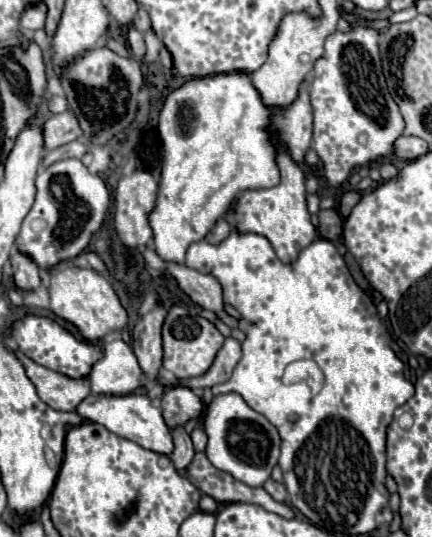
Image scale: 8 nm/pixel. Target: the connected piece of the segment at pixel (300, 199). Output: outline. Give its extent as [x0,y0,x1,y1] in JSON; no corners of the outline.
[232,145,316,263]

